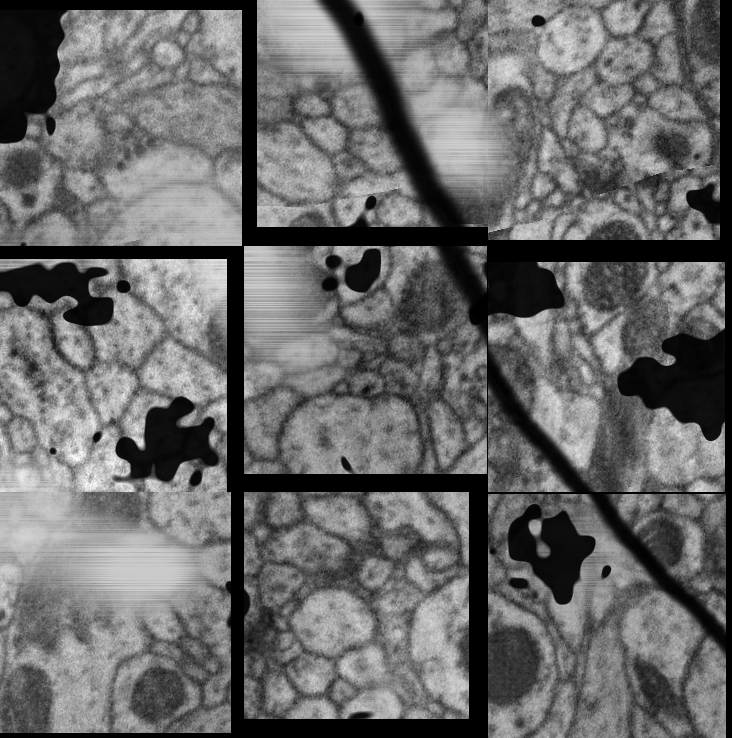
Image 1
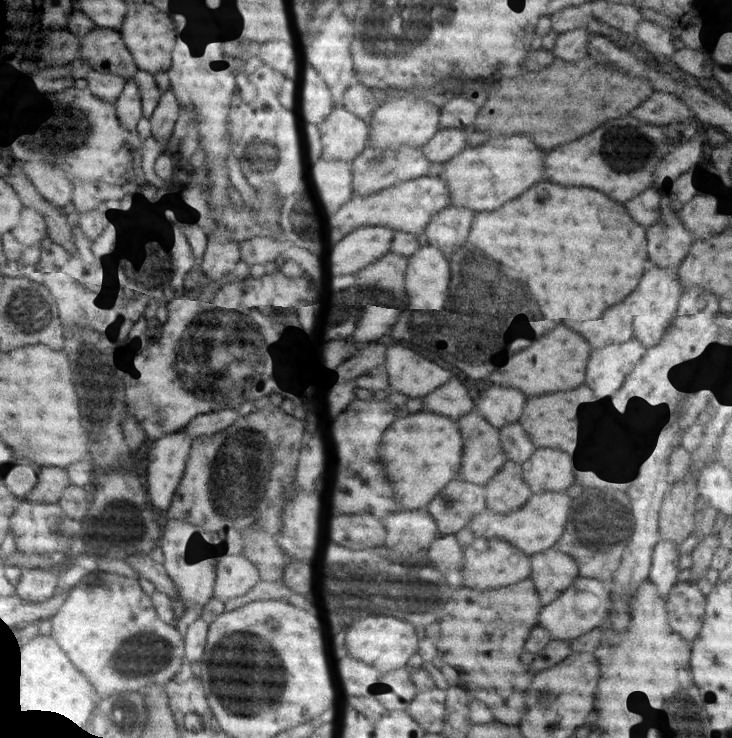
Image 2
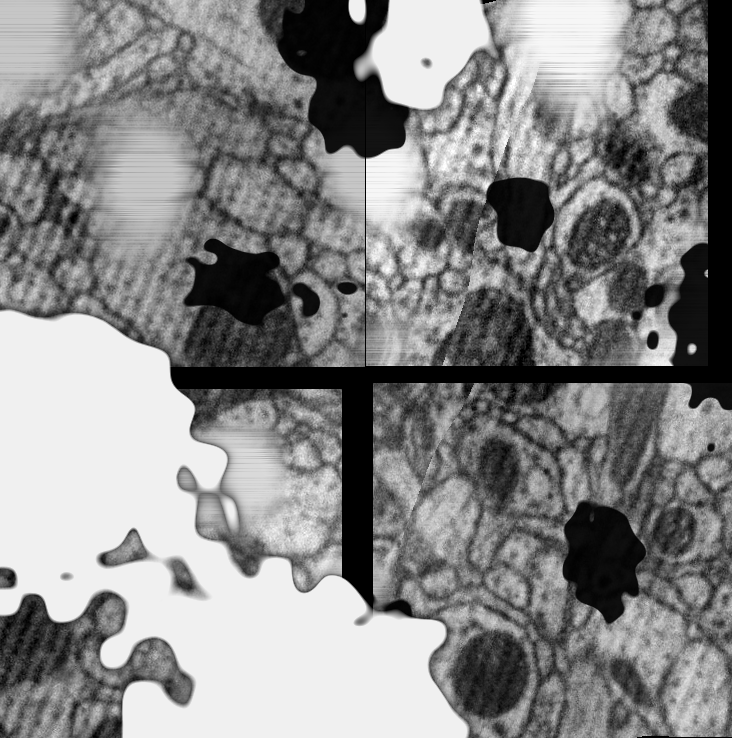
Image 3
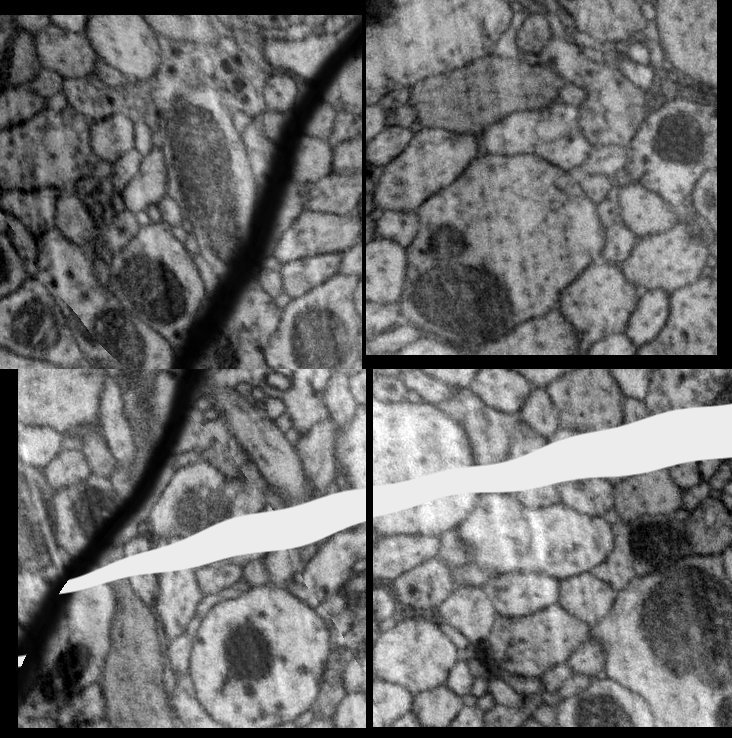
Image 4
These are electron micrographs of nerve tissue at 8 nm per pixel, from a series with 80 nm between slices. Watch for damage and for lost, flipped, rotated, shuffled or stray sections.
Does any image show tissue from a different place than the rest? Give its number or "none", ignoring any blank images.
none

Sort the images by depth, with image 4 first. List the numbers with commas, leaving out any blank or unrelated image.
4, 1, 3, 2

